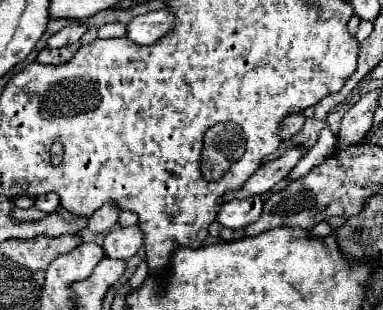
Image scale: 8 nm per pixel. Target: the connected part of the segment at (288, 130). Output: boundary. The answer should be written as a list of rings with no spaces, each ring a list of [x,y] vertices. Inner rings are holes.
[[[292,115],[290,119],[282,121],[282,137],[290,139],[292,135],[296,135],[296,131],[300,131],[300,127],[304,125],[304,115]]]

